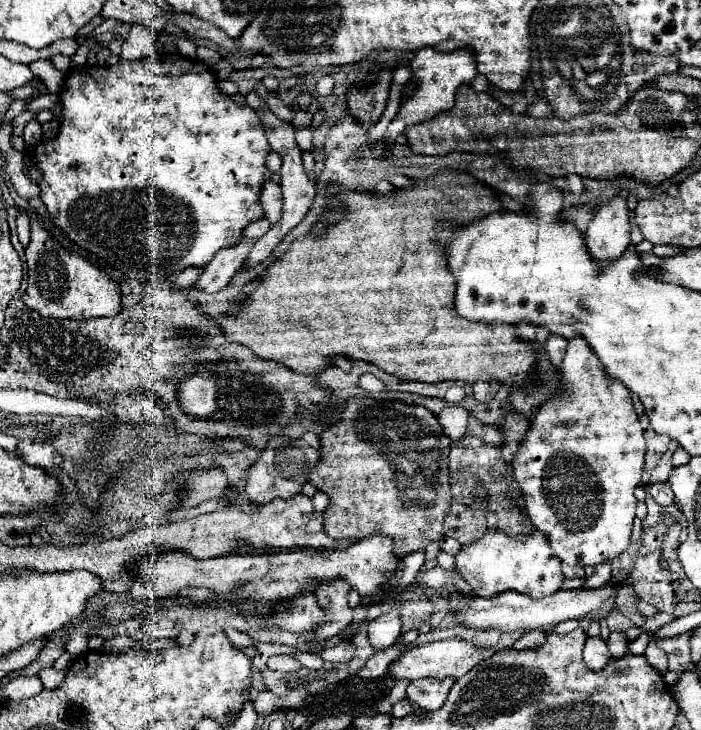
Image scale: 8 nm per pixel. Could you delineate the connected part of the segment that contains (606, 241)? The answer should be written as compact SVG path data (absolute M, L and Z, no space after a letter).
M616 196L606 202L592 218L584 240L590 256L604 268L606 262L618 260L630 244L630 224L628 224L626 198Z

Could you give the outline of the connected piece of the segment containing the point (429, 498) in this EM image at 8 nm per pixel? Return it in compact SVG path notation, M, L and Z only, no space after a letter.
M352 398L344 410L344 418L322 432L320 462L310 474L310 484L330 496L330 506L324 512L326 534L336 540L388 534L396 542L396 554L400 558L422 550L430 542L442 540L442 522L452 504L448 450L450 438L444 434L438 418L426 408L408 406L408 410L396 410L396 402Z

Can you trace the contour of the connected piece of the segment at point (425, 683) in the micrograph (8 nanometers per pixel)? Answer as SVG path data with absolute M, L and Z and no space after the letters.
M420 678L416 682L410 682L406 688L406 696L424 710L438 710L452 688L452 678L444 680L432 680L432 678Z

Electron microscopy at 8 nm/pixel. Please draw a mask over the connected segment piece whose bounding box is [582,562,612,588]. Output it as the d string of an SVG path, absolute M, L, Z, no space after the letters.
M604 562L604 564L600 564L600 566L594 568L594 574L582 586L584 588L600 588L600 586L604 586L610 580L610 572L612 572L610 564Z

